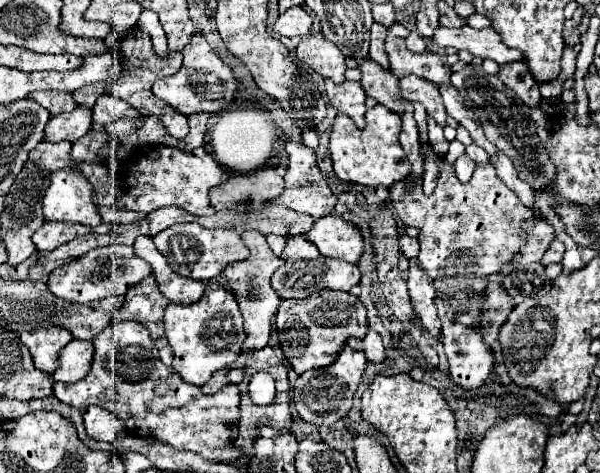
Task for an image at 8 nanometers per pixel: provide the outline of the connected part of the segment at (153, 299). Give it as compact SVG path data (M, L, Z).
M149 275L147 279L131 287L131 291L127 291L123 307L117 311L117 321L139 321L141 325L147 325L155 347L163 349L167 345L167 337L163 331L161 317L167 305L169 301L157 289L155 277Z

